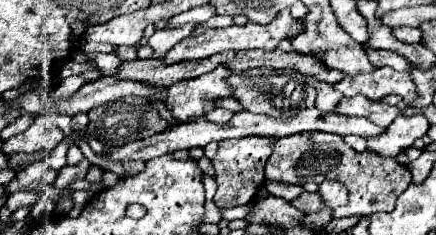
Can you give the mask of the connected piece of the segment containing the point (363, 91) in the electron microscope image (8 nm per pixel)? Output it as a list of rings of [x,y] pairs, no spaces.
[[[378,67],[372,73],[366,75],[354,75],[338,81],[334,85],[344,97],[354,97],[354,95],[364,95],[368,99],[380,99],[384,95],[396,93],[400,95],[408,105],[418,99],[418,89],[416,83],[412,81],[410,73],[400,73],[394,71],[392,67]]]

